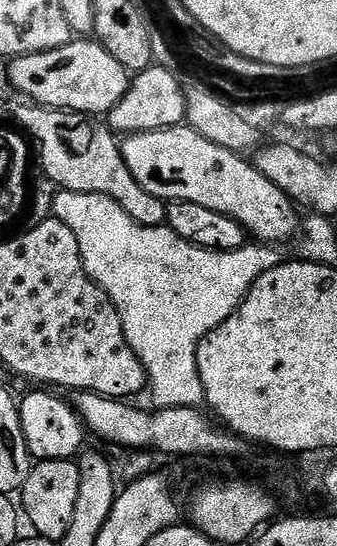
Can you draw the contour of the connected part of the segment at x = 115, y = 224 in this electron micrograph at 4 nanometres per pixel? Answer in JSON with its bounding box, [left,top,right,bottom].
[51,190,282,409]

